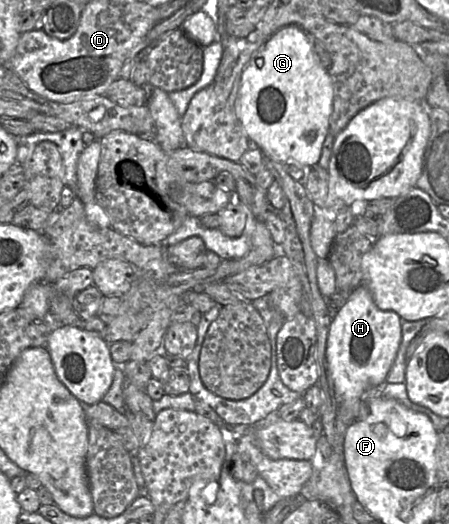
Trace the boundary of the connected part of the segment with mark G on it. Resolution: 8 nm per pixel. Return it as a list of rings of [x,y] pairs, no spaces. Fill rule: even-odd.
[[[296,25],[286,26],[273,34],[252,55],[241,76],[238,96],[235,102],[236,115],[244,128],[250,143],[256,146],[264,156],[283,164],[316,165],[320,159],[323,142],[329,133],[329,121],[333,111],[334,90],[328,69],[322,66],[313,49],[313,37]]]

